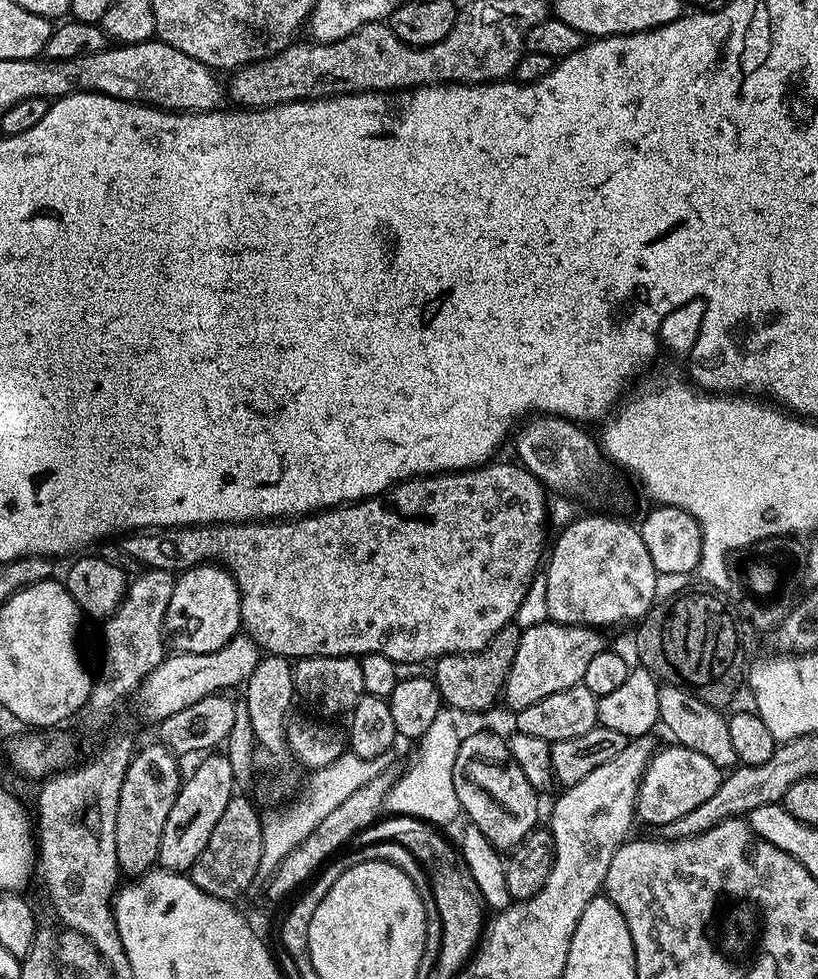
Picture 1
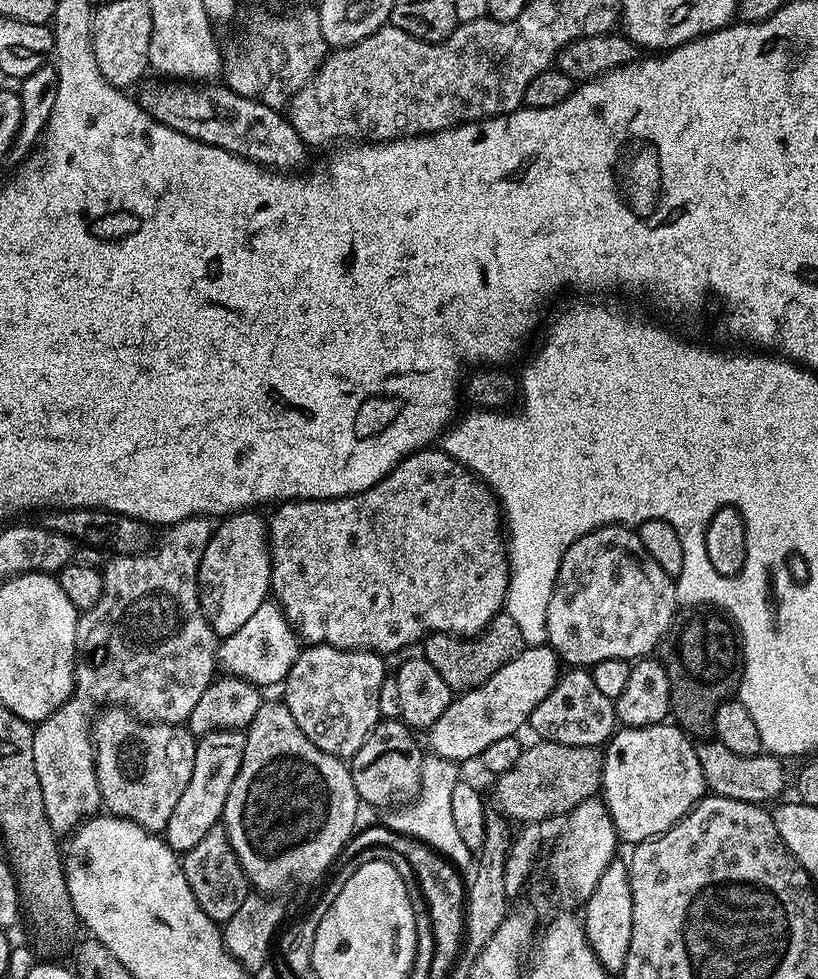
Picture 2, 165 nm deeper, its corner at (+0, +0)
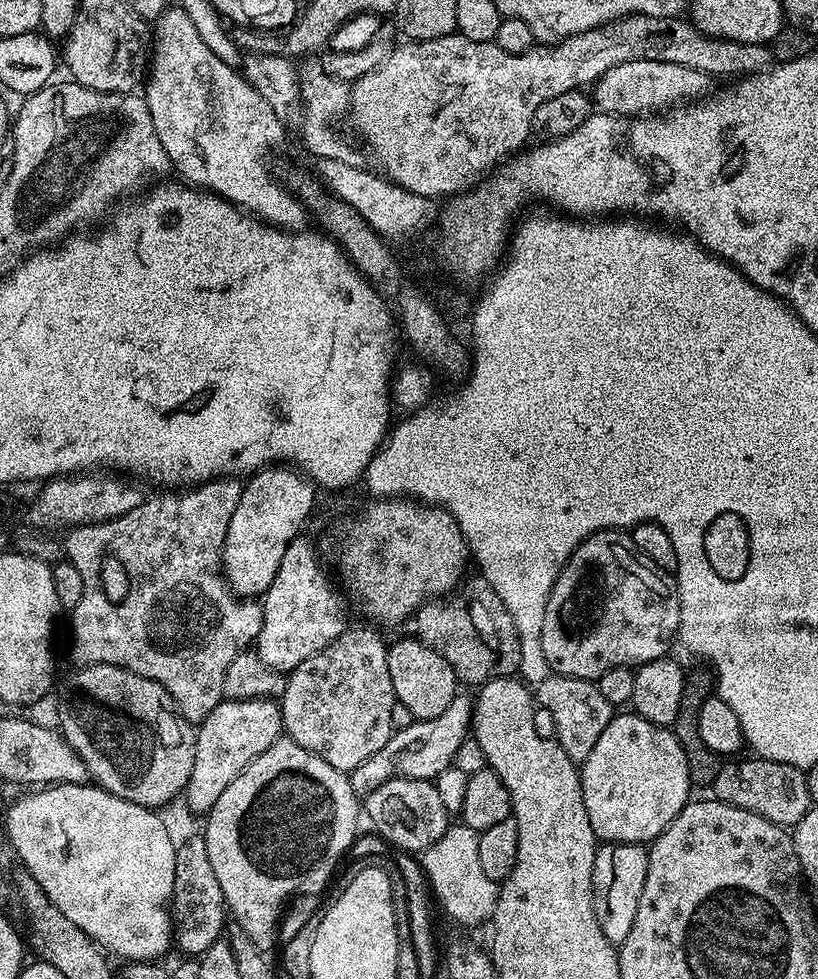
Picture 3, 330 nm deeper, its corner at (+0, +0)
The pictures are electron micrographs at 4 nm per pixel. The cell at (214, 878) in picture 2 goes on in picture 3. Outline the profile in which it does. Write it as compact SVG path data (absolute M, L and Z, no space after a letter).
M203 835L192 836L176 849L174 862L174 890L170 905L174 925L174 944L181 948L188 958L203 956L214 941L221 939L226 920L226 905L222 886L218 886L218 877L210 867L210 854L206 854L206 842Z

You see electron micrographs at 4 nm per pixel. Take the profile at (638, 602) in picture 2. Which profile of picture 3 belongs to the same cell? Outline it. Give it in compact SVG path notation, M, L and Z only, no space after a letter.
M601 530L575 548L554 582L542 618L542 651L555 675L595 682L610 666L639 666L665 659L679 631L680 599L675 583L650 563L627 531Z

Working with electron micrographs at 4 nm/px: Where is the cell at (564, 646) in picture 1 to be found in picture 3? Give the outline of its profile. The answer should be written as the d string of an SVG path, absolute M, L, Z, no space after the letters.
M457 694L438 714L438 718L429 720L415 719L410 726L405 729L393 731L392 737L388 739L388 744L378 750L378 754L370 754L362 766L358 766L352 771L353 790L357 794L367 794L374 791L382 782L393 780L396 776L409 776L412 780L435 781L436 776L453 765L455 754L462 742L470 736L472 726L472 706L473 701L464 697L464 694Z

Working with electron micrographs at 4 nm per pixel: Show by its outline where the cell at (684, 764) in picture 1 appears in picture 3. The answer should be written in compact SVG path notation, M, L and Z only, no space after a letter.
M624 711L628 712L622 713L621 716L620 713L613 715L612 721L606 726L606 730L602 730L602 735L598 738L594 750L590 750L590 754L582 762L582 767L579 769L582 798L586 802L586 814L590 818L590 826L594 830L597 841L609 844L642 844L648 846L664 833L666 826L670 826L670 822L674 822L677 814L688 805L690 802L688 791L693 791L694 785L688 773L688 759L684 753L684 747L678 742L675 731L659 724L651 724L646 718L637 716L635 711Z

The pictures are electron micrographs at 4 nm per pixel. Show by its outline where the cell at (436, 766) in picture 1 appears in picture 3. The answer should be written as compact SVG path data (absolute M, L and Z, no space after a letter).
M463 822L453 823L440 838L419 857L428 876L428 887L432 890L439 911L460 924L484 924L492 919L498 894L497 881L490 879L482 870L478 859L478 834Z

